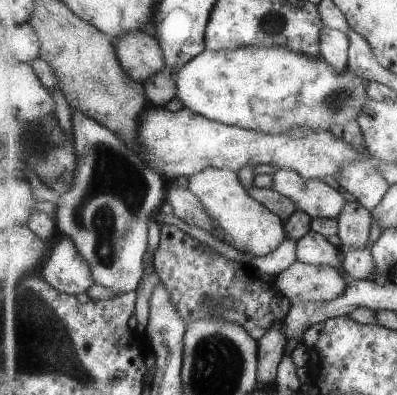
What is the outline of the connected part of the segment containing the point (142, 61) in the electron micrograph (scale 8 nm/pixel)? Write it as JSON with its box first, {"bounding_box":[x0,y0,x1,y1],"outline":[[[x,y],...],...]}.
{"bounding_box":[115,31,168,84],"outline":[[[144,31],[129,32],[115,42],[122,64],[138,82],[146,84],[168,67],[162,43]]]}

